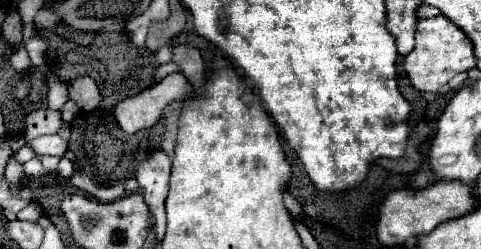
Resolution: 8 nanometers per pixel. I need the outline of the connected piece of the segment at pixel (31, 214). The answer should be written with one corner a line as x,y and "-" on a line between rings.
32,201
30,205
26,205
18,215
16,215
20,221
38,221
42,217
42,209

